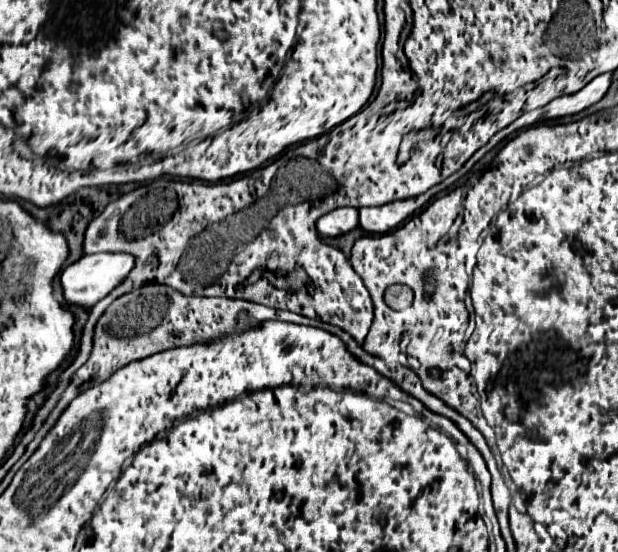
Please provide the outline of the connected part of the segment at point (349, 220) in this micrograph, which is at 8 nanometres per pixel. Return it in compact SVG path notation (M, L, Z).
M335 208L333 212L319 218L317 230L323 236L341 236L357 228L359 224L359 210L357 208Z

